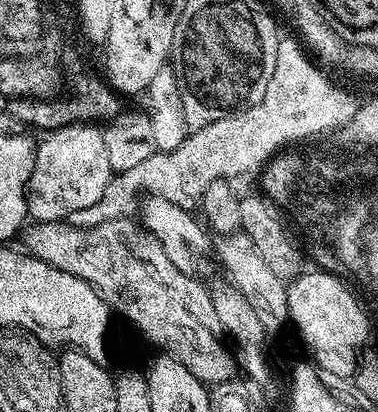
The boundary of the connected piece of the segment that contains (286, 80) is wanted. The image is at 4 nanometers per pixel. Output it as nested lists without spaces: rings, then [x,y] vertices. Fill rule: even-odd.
[[[287,36],[284,45],[280,46],[271,86],[268,86],[268,93],[260,106],[247,113],[214,120],[201,130],[192,130],[172,151],[156,151],[137,167],[115,173],[97,203],[71,213],[70,225],[95,229],[114,219],[131,217],[143,194],[162,197],[174,204],[180,202],[180,194],[196,194],[202,198],[207,186],[216,180],[228,182],[236,196],[253,193],[269,161],[289,145],[289,138],[304,134],[304,96],[320,96],[320,88],[336,87],[337,83],[326,75],[309,57],[304,46],[295,37]]]

